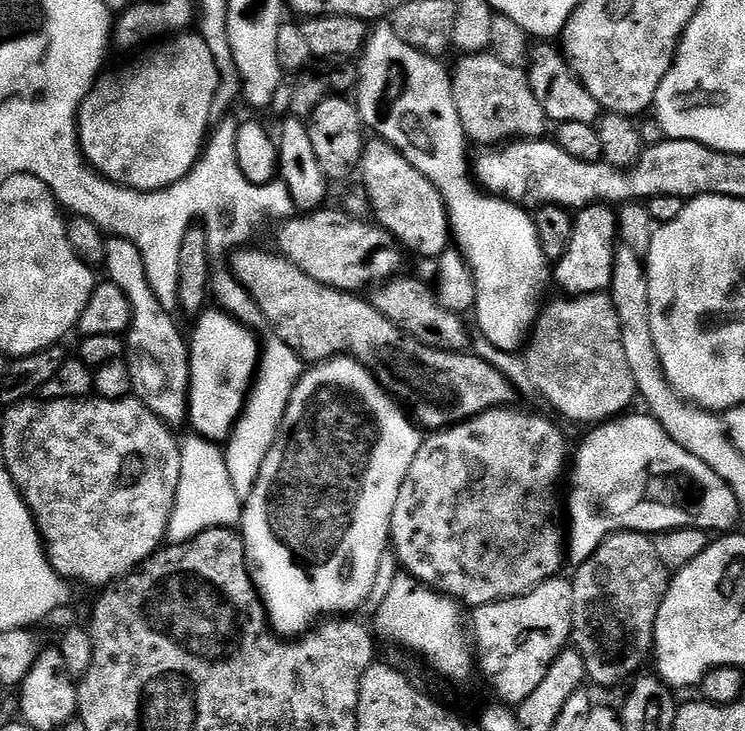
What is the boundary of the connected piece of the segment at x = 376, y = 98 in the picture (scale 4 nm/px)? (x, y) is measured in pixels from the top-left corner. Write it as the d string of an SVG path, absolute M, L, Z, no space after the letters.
M377 23L369 31L358 60L359 79L354 89L354 103L364 119L365 129L372 131L373 128L379 139L398 149L442 194L444 205L448 207L451 239L466 258L476 283L474 317L480 327L479 335L498 346L500 352L516 354L525 347L545 303L544 291L548 284L550 288L550 261L542 254L535 219L529 213L527 216L521 205L481 190L470 175L470 141L464 134L462 118L458 118L449 69L444 69L440 63L437 57L406 46L406 42L394 34L391 23Z

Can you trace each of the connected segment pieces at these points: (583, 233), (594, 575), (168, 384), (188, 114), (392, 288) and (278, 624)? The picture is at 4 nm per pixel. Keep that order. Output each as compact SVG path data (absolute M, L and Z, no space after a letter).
M605 203L579 209L572 222L566 254L562 254L562 258L554 264L555 287L557 284L565 297L588 296L591 292L607 293L612 287L617 247L616 212Z
M615 532L594 550L594 554L578 565L572 585L572 639L580 653L587 679L604 688L616 688L623 680L631 681L641 671L644 659L653 649L652 634L658 606L668 589L670 573L658 558L655 539L642 532Z
M109 237L106 240L106 258L102 268L109 283L126 294L131 306L131 326L125 333L124 359L130 366L133 395L169 427L187 421L189 392L188 342L176 326L175 317L158 302L146 278L142 254L128 239Z
M176 34L156 47L160 46L129 68L120 68L117 72L105 71L80 104L80 153L104 179L124 188L133 188L135 192L157 192L181 180L200 159L213 123L211 103L219 76L206 42L199 34Z
M401 274L385 280L371 289L370 302L378 314L382 314L398 330L402 330L410 338L422 342L422 346L430 346L434 350L443 352L467 353L473 343L474 336L468 333L468 324L459 312L451 312L440 305L435 291L424 292L424 284L416 276Z
M333 356L323 364L309 367L301 375L280 423L280 433L276 435L276 441L270 446L270 454L266 454L266 462L262 462L262 474L258 474L258 482L242 508L244 558L248 562L248 571L252 574L252 580L256 583L256 593L260 595L260 601L264 604L265 612L268 613L268 623L277 636L299 638L321 618L328 618L333 614L352 614L355 613L352 612L355 608L363 606L364 599L371 594L372 587L376 584L376 575L380 572L384 552L386 556L389 551L388 531L390 518L394 514L394 502L398 502L398 490L402 482L406 482L406 474L418 454L421 443L421 429L413 423L409 413L388 395L368 369L351 356Z

